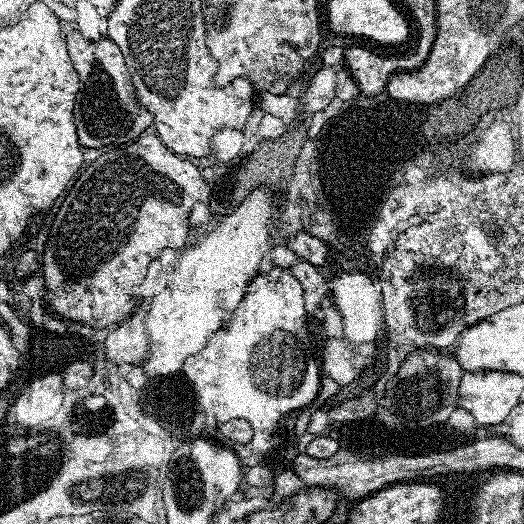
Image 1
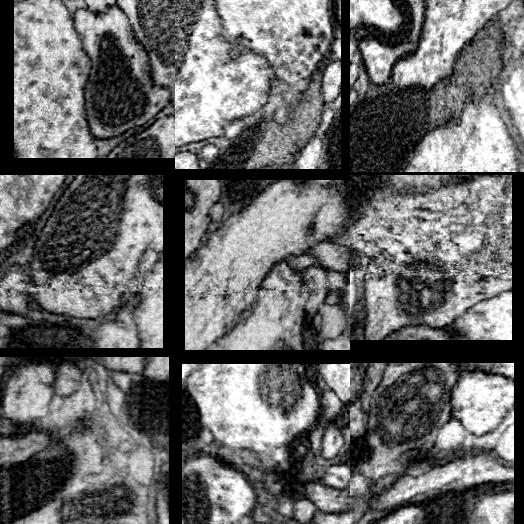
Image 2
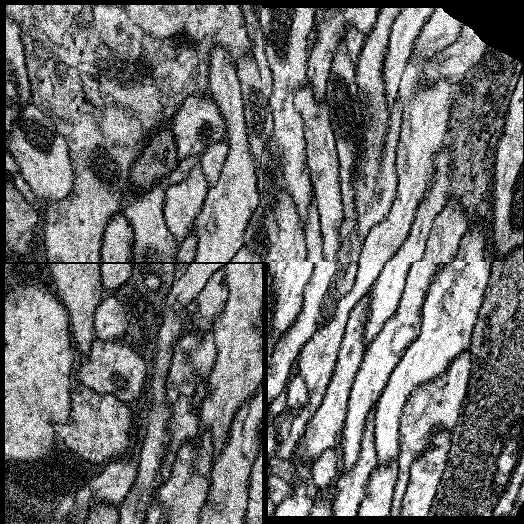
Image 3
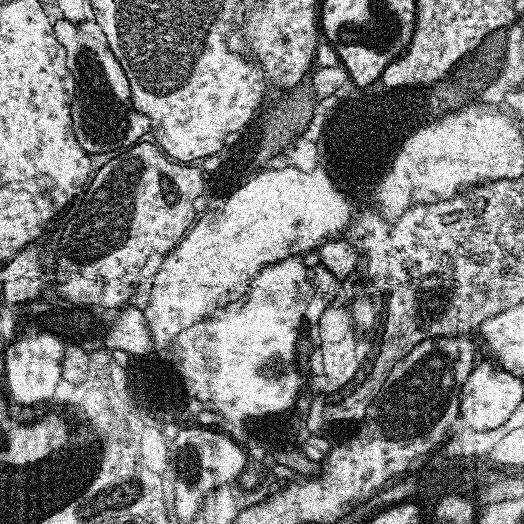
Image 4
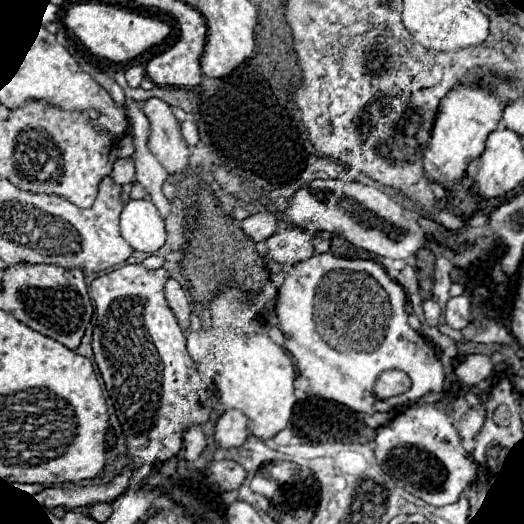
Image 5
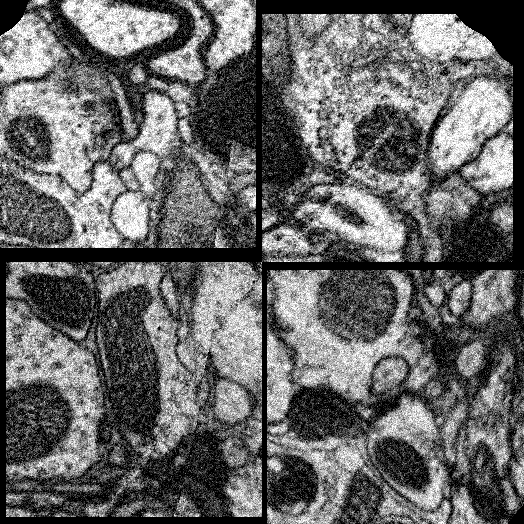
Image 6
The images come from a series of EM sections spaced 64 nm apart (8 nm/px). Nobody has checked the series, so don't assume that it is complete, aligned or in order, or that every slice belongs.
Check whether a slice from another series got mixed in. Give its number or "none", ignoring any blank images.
3

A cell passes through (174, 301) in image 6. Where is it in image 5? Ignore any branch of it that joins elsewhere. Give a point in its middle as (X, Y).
(176, 293)

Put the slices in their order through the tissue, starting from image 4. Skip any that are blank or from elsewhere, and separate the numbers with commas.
4, 2, 1, 6, 5

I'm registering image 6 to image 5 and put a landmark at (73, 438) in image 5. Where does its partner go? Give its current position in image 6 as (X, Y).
(66, 433)

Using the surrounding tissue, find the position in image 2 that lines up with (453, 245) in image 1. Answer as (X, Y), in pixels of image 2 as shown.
(447, 238)

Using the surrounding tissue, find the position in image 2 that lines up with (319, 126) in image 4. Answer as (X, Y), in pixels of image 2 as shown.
(325, 123)

